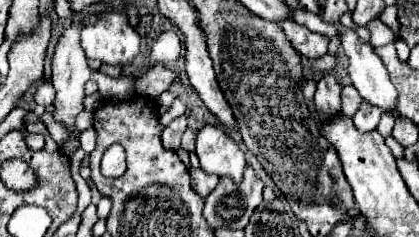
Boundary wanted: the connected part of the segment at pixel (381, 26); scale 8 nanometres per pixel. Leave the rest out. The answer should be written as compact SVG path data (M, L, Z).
M382 20L370 22L368 28L370 28L370 32L372 32L370 44L372 44L374 48L384 46L384 44L390 44L390 42L396 42L396 32L394 32L390 26L386 26Z

